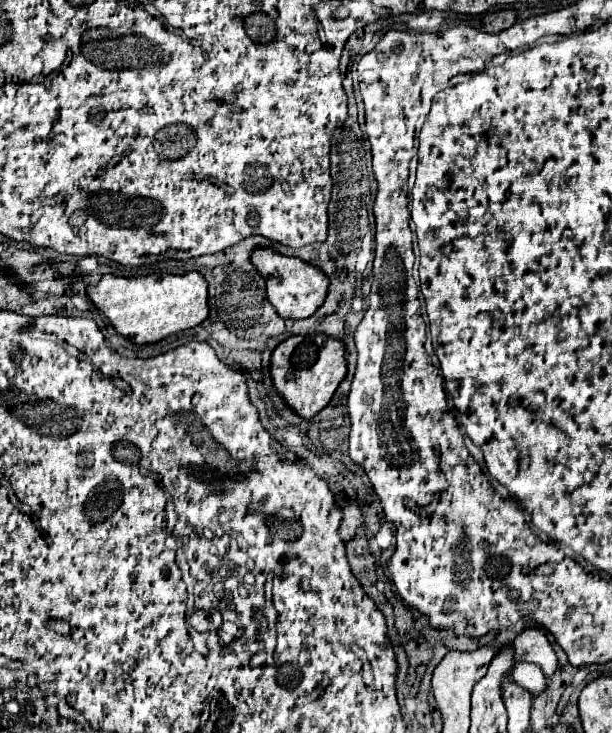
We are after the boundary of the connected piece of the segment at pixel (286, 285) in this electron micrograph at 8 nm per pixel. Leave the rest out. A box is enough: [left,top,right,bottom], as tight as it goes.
[252,249,330,319]

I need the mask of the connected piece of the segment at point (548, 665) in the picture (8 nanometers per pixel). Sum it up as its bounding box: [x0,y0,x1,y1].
[508,627,556,677]

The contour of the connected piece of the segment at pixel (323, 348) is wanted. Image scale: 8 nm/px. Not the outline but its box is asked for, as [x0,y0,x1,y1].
[272,335,346,417]

